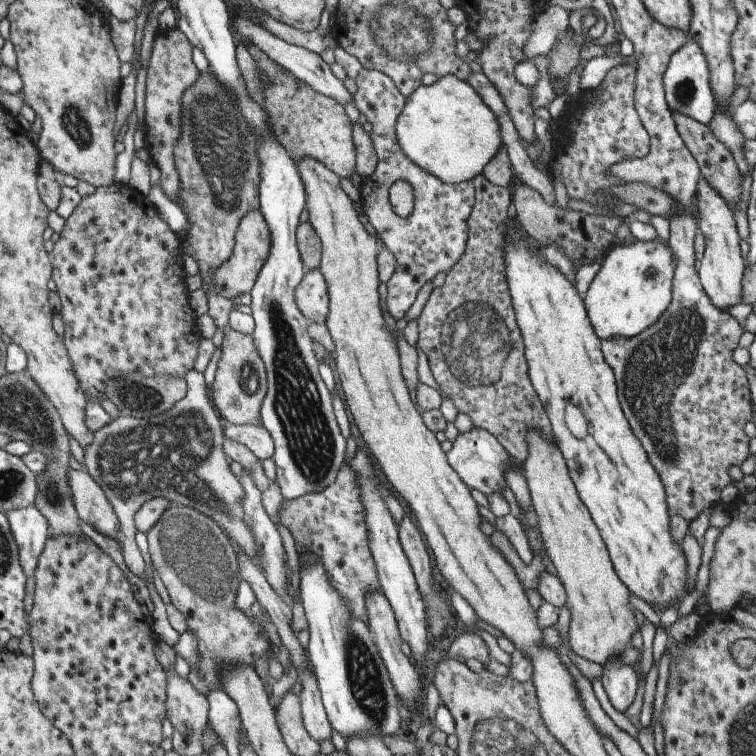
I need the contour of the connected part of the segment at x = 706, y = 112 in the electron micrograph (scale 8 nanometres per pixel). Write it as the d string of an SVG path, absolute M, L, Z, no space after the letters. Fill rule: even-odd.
M689 38L668 62L666 71L663 73L663 88L671 112L680 112L704 126L711 124L717 108L711 89L711 73L702 48L692 38Z

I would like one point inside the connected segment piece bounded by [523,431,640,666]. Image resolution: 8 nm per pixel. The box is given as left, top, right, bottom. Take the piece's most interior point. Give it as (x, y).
(603, 623)

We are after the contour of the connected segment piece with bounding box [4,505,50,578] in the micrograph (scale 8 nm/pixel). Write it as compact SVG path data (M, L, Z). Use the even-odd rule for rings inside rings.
M32 505L11 509L4 514L19 549L20 565L26 577L32 577L37 570L39 557L49 540L48 522Z

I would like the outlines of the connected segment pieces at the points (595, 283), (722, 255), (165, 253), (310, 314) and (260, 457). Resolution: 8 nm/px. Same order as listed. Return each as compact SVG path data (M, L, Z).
M658 238L652 240L650 242L630 242L630 244L624 244L618 247L615 247L605 258L604 261L601 262L601 268L598 270L596 277L592 280L590 284L589 290L587 294L583 298L583 302L585 303L585 308L588 314L588 319L591 321L593 325L594 331L597 333L597 336L600 340L611 340L616 339L617 337L621 337L622 339L632 339L636 336L639 336L642 332L646 331L646 328L650 328L656 320L659 320L664 312L668 309L672 299L672 280L674 275L674 262L673 262L673 254L669 250L668 244L663 244L659 241Z
M704 178L697 185L696 209L699 210L697 226L705 237L705 252L701 259L698 277L702 287L709 296L714 307L720 311L728 311L728 308L743 302L743 275L745 260L740 249L740 237L734 221L733 211L728 204L715 192Z
M114 183L112 185L96 187L95 192L91 196L86 196L82 198L80 204L78 204L78 207L74 210L74 213L68 219L66 219L66 225L64 226L64 229L62 230L62 232L60 232L60 238L58 238L58 242L55 243L54 251L52 253L51 278L54 279L54 282L56 283L56 287L58 287L57 292L60 295L60 300L62 301L62 310L60 313L62 314L63 322L65 324L63 342L64 342L65 348L67 349L69 358L72 360L74 373L76 374L80 387L82 388L82 391L84 391L85 394L87 395L87 400L94 399L95 401L98 401L100 403L97 396L98 394L100 394L100 392L103 393L105 391L105 384L109 383L110 379L117 379L120 375L126 375L131 371L140 371L141 375L147 375L148 377L154 376L154 375L184 377L186 375L186 372L189 372L191 369L194 369L194 360L198 354L198 347L199 347L199 341L201 339L201 336L196 326L196 319L197 319L196 314L189 304L189 292L186 286L185 271L183 270L183 266L182 266L184 255L181 253L180 242L181 240L178 234L174 233L172 231L172 228L170 228L170 226L168 226L166 222L163 222L159 218L157 214L157 209L150 202L149 198L144 197L138 191L136 191L135 189L132 189L128 185L117 185L116 183Z
M319 267L306 271L295 291L298 309L310 323L324 324L329 312L327 283Z
M222 421L223 434L235 442L241 443L250 450L259 462L272 458L275 454L275 443L272 436L262 425L234 425Z

